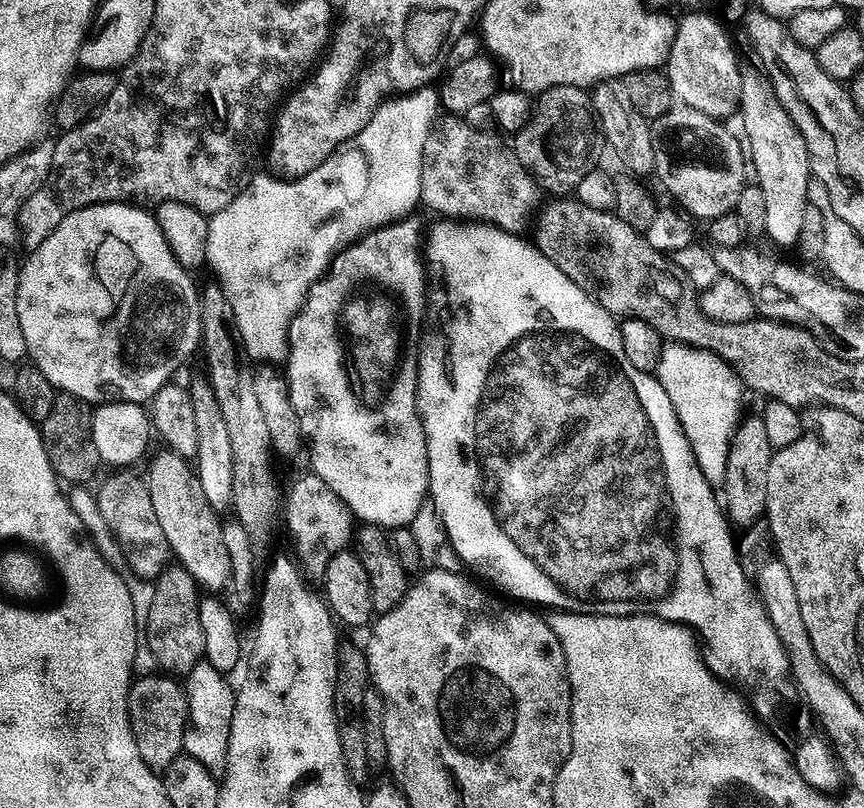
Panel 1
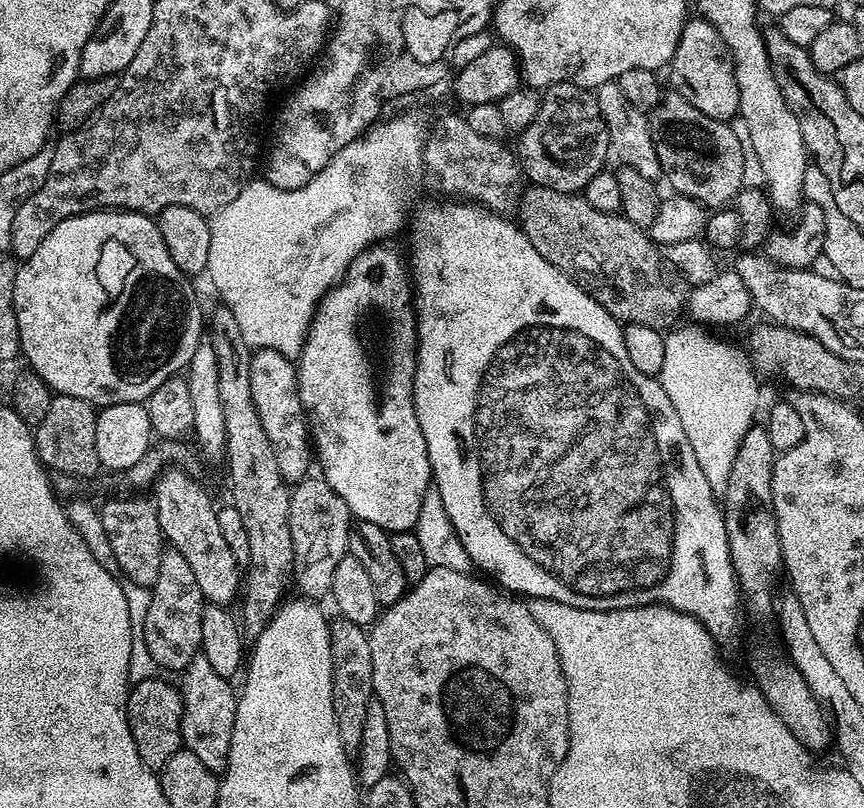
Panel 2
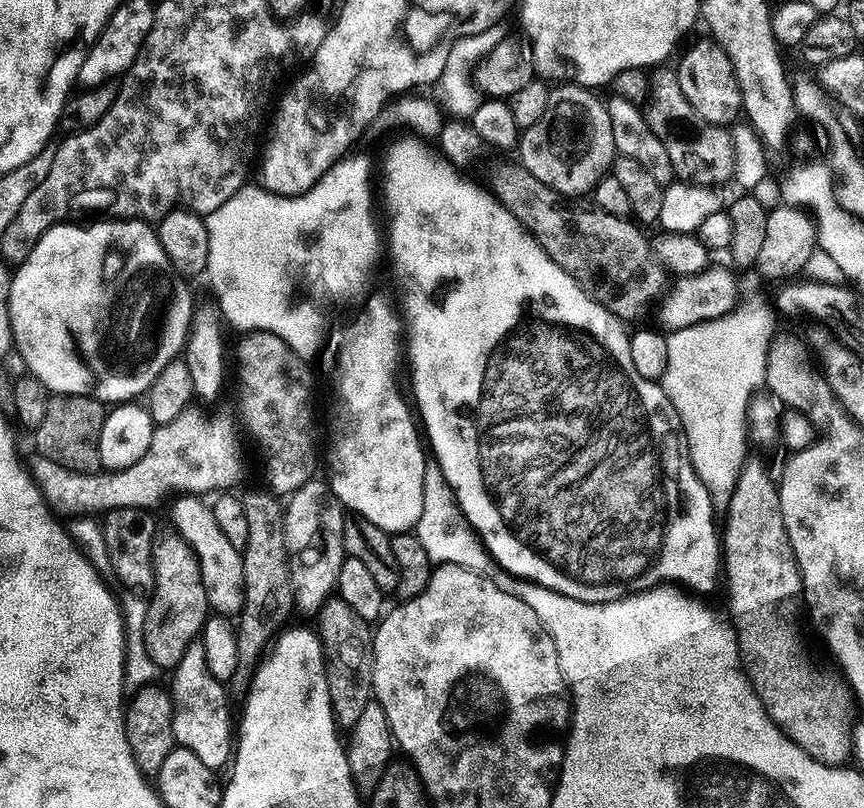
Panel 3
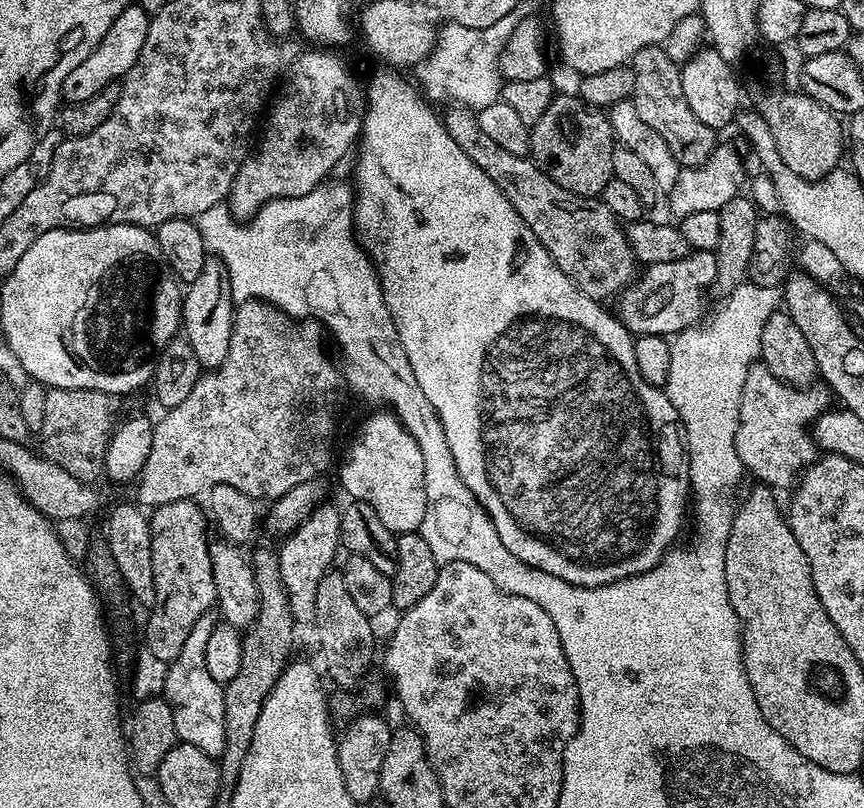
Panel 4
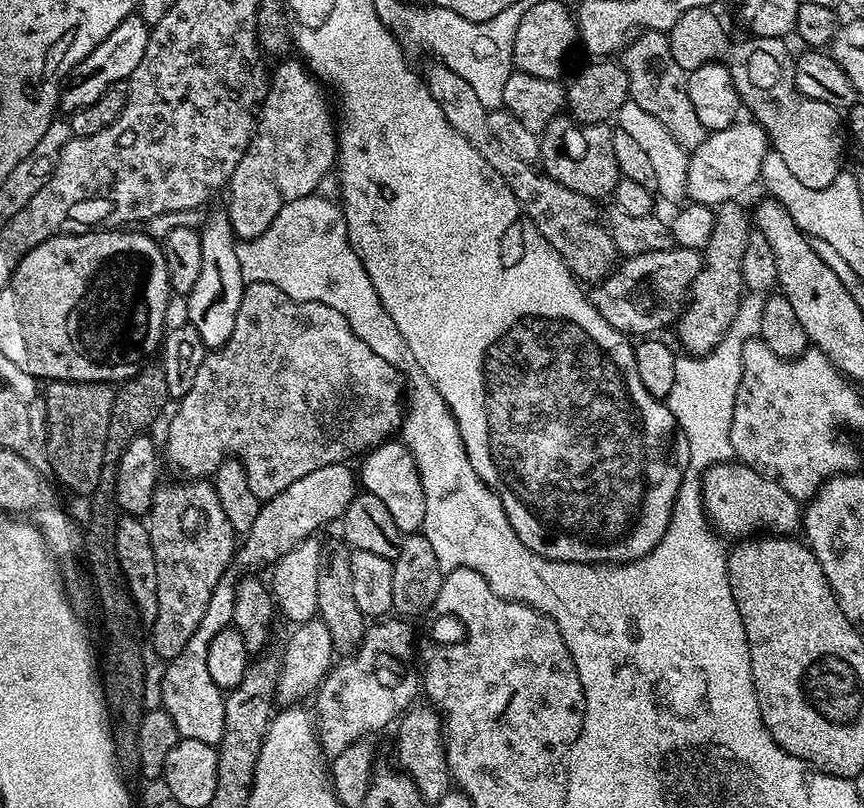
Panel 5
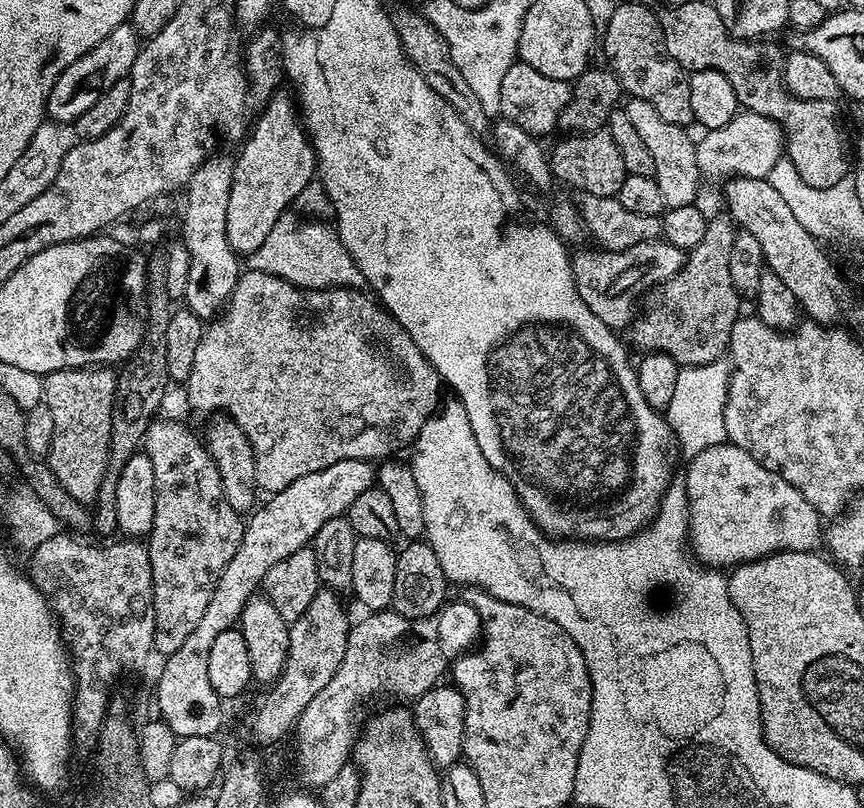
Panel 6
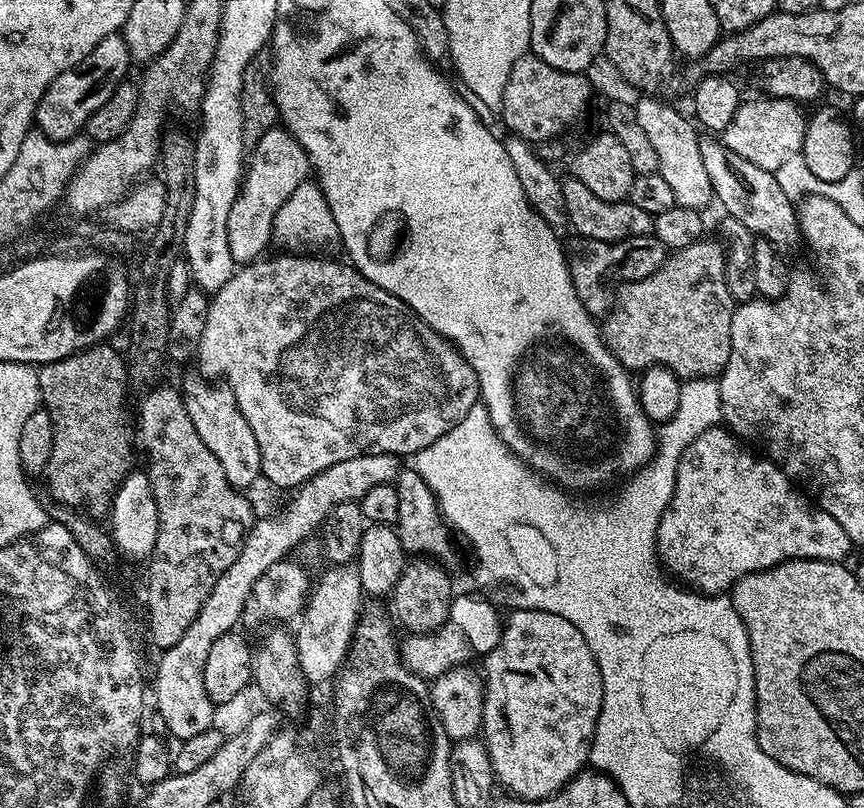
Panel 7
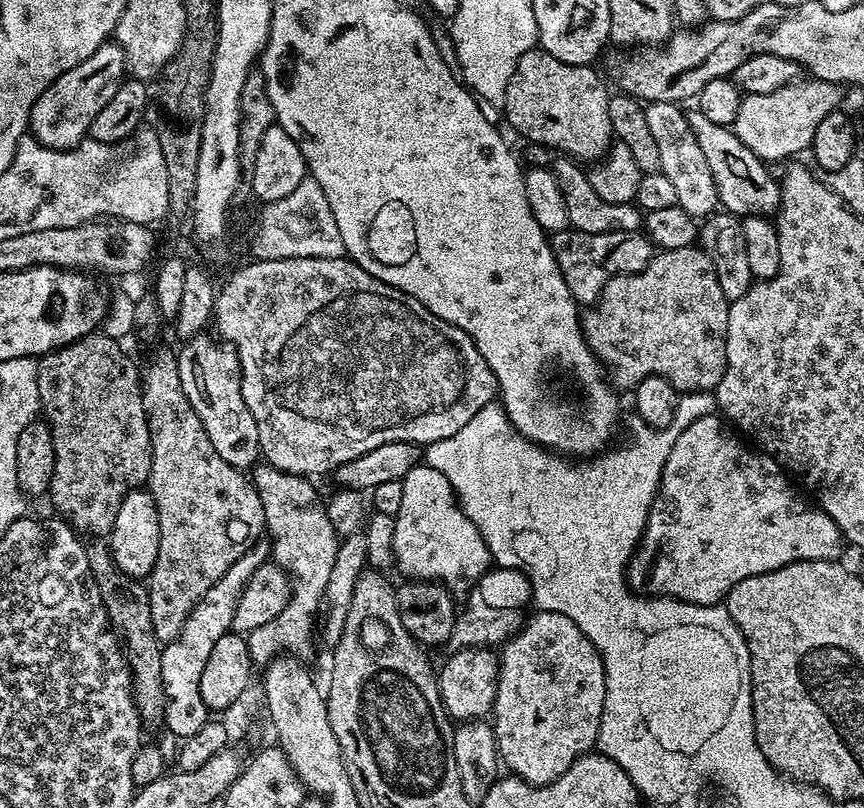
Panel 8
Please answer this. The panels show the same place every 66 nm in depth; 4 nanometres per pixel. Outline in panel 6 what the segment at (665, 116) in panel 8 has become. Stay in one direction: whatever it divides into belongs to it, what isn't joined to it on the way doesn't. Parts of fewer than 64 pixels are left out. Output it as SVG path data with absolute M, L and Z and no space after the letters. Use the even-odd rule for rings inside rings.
M629 99L627 103L626 111L630 123L638 130L639 137L642 142L646 142L651 156L654 157L654 176L662 190L665 209L697 203L696 195L700 192L702 170L696 157L696 140L688 137L689 129L666 122L666 118L662 118L662 114L658 114L658 110L650 106L650 102Z

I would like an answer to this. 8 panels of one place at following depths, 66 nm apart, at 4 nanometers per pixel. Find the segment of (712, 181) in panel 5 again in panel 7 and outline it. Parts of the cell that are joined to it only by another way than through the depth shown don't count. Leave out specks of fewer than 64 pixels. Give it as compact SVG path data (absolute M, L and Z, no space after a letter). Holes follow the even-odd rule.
M745 99L740 103L730 126L726 126L722 133L722 143L734 150L734 154L746 158L746 162L754 162L754 166L762 166L762 170L774 174L787 160L799 153L804 141L806 112L794 100L763 99Z

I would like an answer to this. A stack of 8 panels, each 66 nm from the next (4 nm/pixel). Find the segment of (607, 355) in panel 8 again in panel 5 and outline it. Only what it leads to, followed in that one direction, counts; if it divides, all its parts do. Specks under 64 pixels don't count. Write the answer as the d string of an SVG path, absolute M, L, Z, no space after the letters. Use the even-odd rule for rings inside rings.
M728 200L715 209L714 234L706 249L706 263L692 280L690 295L684 312L679 313L680 344L689 356L705 356L727 334L729 326L740 309L740 301L745 295L742 278L742 254L746 254L746 242L750 231L750 212L736 200Z

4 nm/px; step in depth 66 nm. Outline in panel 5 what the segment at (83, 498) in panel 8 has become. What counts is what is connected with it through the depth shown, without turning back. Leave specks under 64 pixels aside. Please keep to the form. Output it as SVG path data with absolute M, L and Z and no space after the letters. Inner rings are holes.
M54 380L45 388L48 389L45 392L43 389L42 399L46 402L46 451L52 467L51 475L72 492L91 494L102 474L113 389L107 384L87 384L77 380Z

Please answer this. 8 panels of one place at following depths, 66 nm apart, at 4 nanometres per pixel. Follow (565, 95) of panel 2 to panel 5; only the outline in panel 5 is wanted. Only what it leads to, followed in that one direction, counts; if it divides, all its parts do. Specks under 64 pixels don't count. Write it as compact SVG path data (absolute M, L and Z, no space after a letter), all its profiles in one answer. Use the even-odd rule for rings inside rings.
M564 114L557 115L544 127L540 136L539 163L552 180L597 202L603 201L603 196L611 197L622 178L614 159L612 128L607 123L578 124Z

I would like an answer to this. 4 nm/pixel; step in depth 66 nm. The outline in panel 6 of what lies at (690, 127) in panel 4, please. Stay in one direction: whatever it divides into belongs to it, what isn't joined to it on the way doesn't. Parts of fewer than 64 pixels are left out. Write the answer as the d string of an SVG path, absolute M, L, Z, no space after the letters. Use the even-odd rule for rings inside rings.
M620 4L612 12L608 20L608 29L602 32L602 48L604 44L604 56L607 67L620 80L621 89L631 99L650 102L666 122L688 126L693 123L692 111L690 110L690 86L688 85L689 73L685 72L682 65L674 62L666 50L666 38L664 26L659 15L655 16L644 4Z

